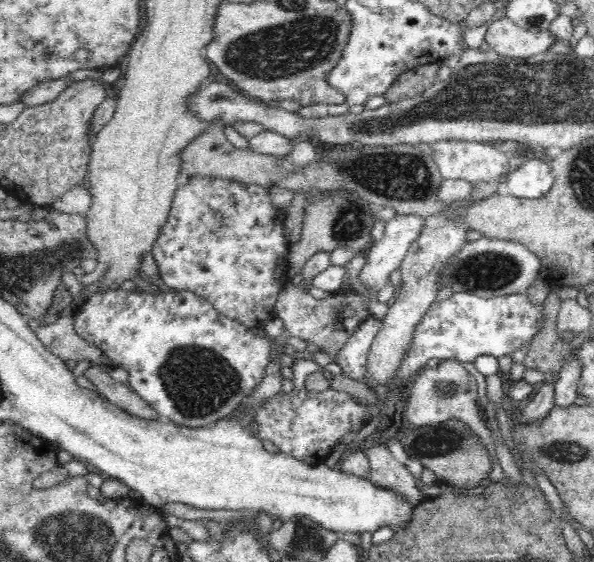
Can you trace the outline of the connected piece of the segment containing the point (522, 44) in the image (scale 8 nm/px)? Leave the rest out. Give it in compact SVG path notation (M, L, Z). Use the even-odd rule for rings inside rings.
M507 16L495 19L480 32L494 53L511 58L528 58L547 52L555 41L547 31L529 31L513 23Z

